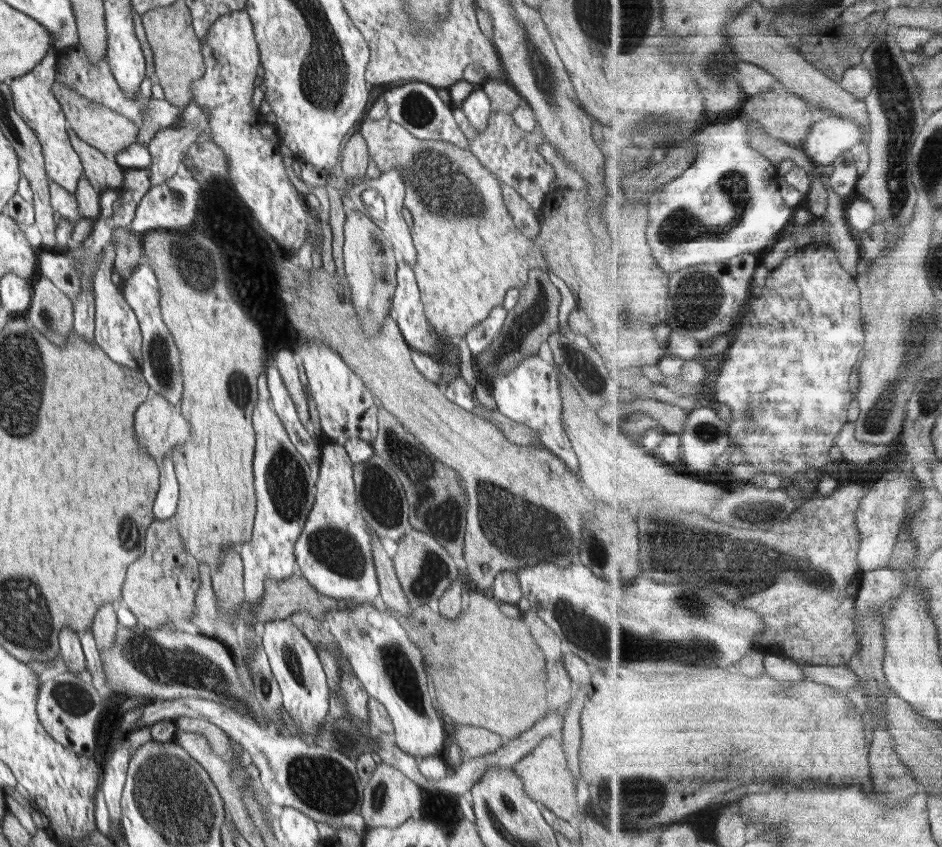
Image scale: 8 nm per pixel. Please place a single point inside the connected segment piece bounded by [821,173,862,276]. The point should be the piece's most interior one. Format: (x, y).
(842, 236)

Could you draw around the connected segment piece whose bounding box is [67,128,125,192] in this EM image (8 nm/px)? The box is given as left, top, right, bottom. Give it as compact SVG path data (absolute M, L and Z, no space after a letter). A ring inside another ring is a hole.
M68 128L67 132L72 147L80 155L83 174L97 191L102 192L123 186L125 173L123 167L113 158L84 142L71 129Z

